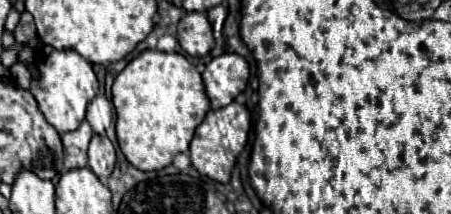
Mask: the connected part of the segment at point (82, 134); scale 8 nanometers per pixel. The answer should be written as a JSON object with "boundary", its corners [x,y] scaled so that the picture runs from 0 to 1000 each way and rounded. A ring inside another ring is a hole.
{"boundary":[[[186,565],[186,584],[177,584],[177,603],[160,612],[160,621],[142,621],[137,631],[137,678],[142,678],[142,780],[155,790],[182,790],[195,771],[195,659],[204,650],[204,603],[200,584]]]}

